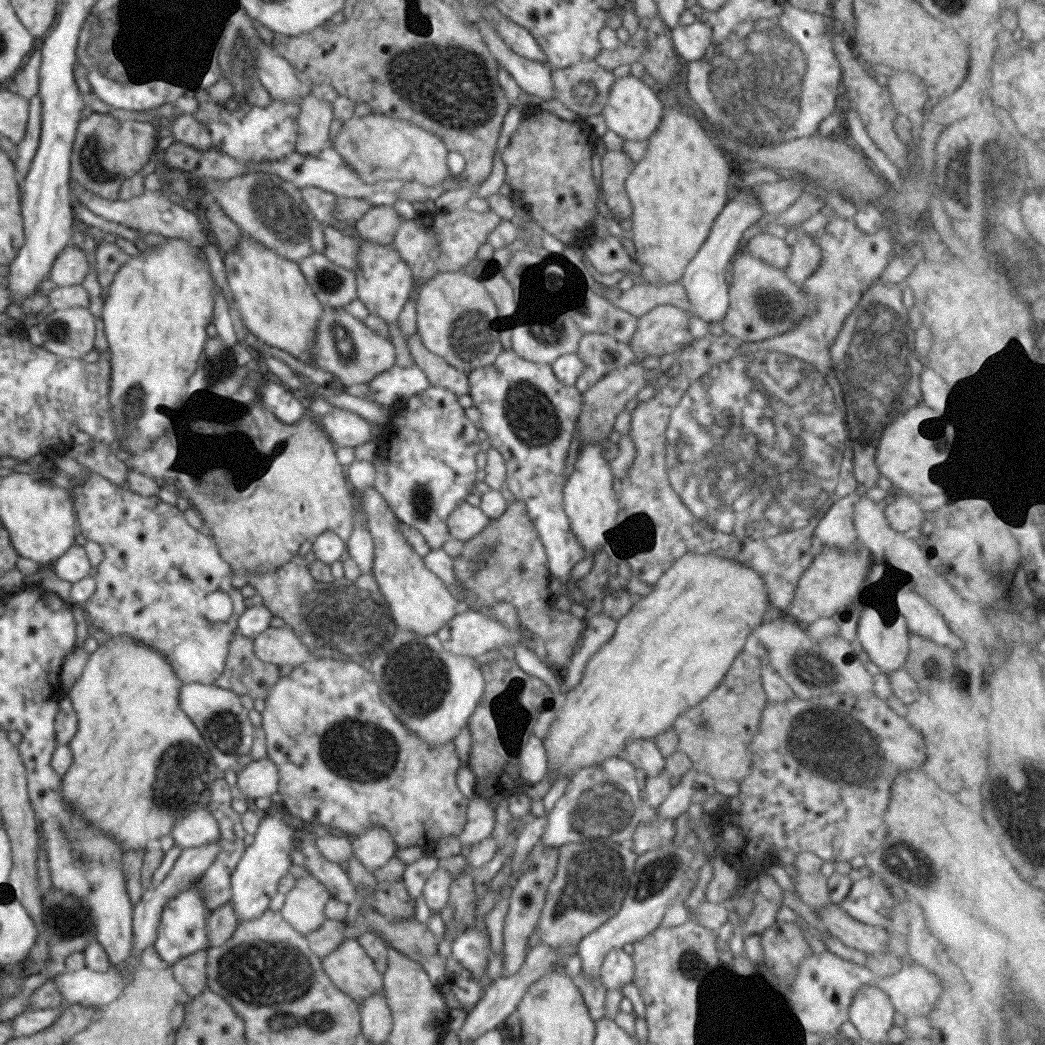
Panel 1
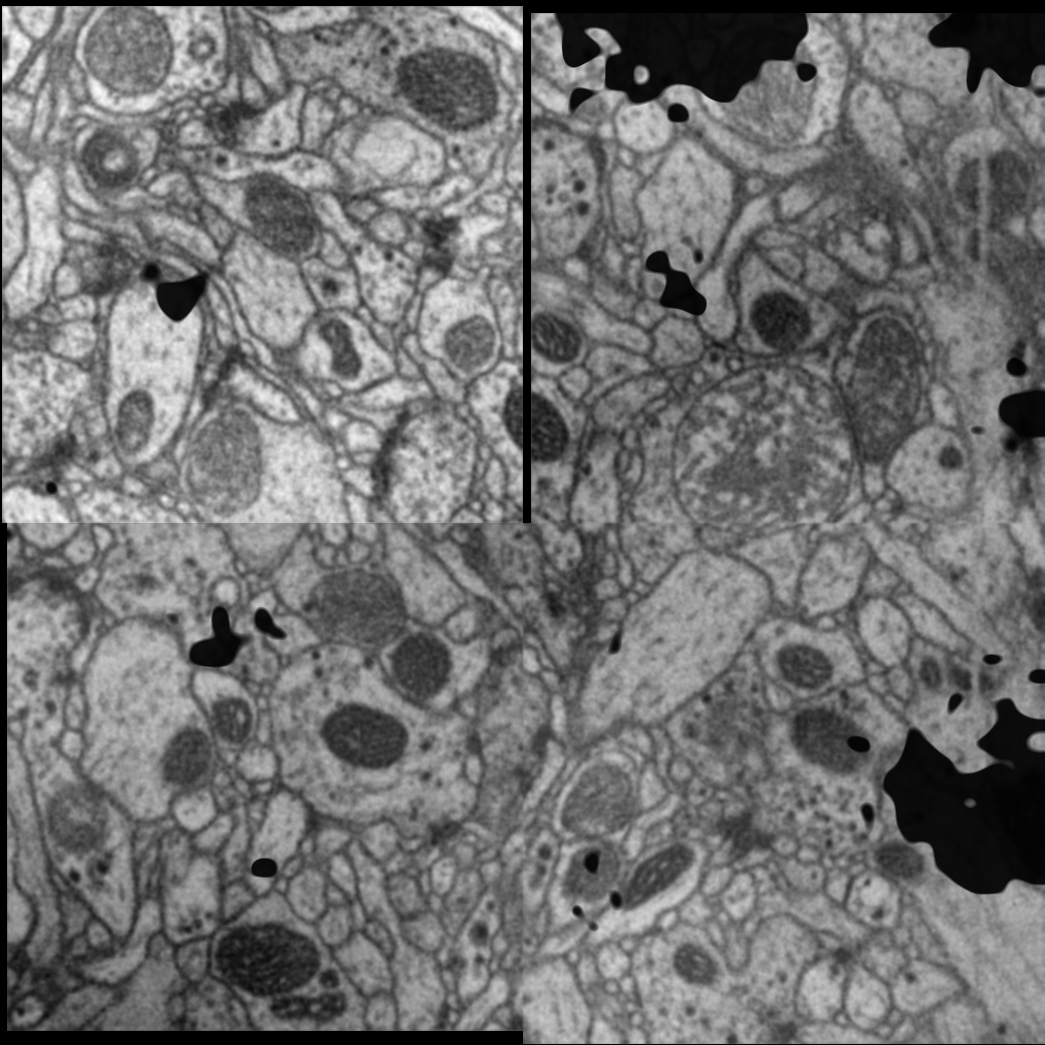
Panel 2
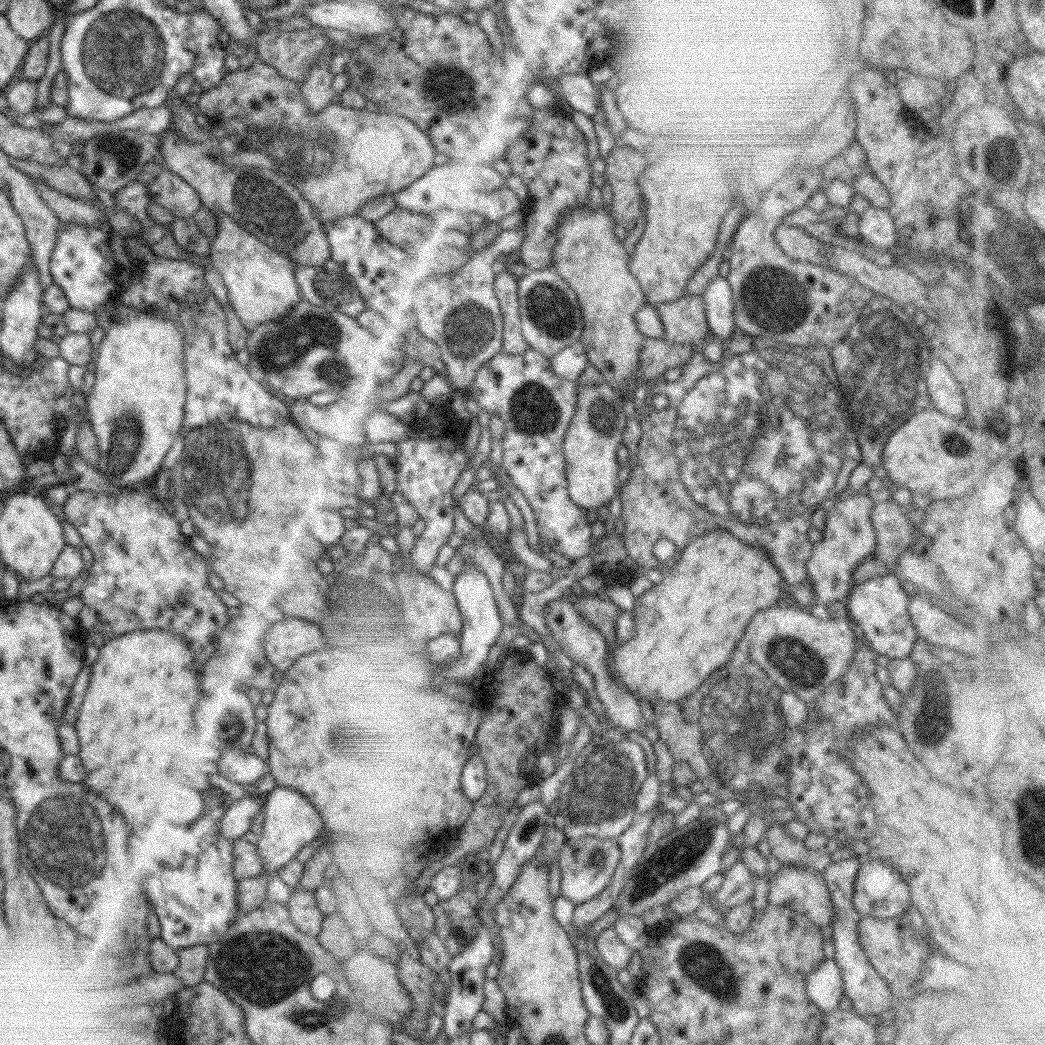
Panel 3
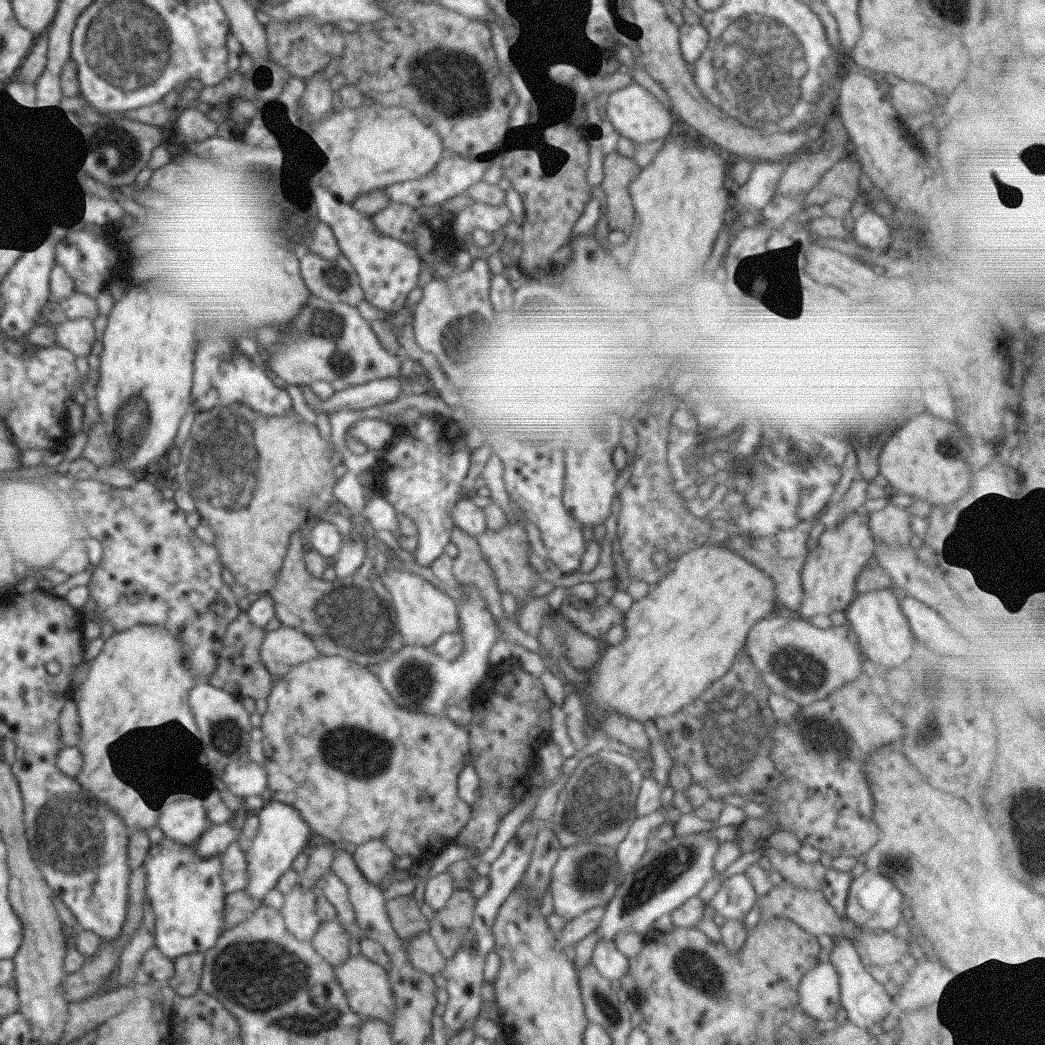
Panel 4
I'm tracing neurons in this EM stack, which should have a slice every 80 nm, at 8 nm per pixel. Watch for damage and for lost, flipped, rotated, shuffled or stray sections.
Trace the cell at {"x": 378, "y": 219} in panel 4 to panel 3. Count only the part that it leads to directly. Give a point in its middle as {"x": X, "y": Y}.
{"x": 415, "y": 234}

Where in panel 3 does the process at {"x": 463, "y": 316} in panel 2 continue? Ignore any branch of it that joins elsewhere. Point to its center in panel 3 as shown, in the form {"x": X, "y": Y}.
{"x": 459, "y": 312}

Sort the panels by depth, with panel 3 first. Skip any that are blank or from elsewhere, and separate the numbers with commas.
3, 4, 2, 1

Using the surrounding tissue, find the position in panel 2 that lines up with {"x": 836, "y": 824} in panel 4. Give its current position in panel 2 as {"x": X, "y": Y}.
{"x": 836, "y": 822}

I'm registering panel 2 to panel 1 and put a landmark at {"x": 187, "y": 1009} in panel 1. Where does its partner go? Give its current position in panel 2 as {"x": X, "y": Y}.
{"x": 193, "y": 994}

